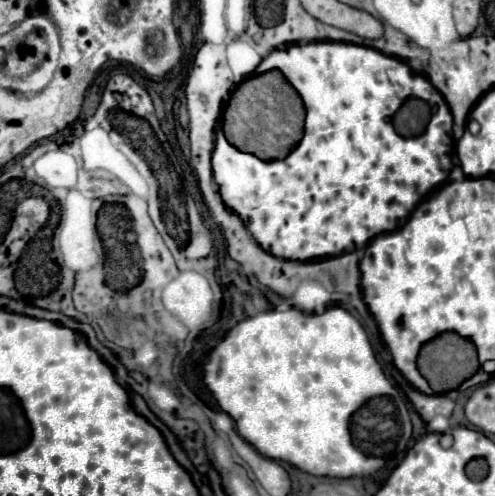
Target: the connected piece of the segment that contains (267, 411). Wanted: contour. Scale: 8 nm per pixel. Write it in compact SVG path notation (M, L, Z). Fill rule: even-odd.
M340 306L328 308L324 314L268 310L246 318L210 352L202 372L204 384L212 390L220 408L234 418L240 436L260 454L290 462L308 474L330 478L372 476L384 468L384 460L372 460L352 444L350 418L366 400L380 394L400 394L400 389L382 372L366 330L348 310Z

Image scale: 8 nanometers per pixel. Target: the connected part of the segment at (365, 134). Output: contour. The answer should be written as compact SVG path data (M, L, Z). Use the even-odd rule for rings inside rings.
M308 42L290 44L284 50L270 52L254 74L264 74L274 68L286 76L304 100L306 128L300 144L288 154L288 158L280 162L264 162L254 154L244 154L234 148L226 140L222 128L218 128L212 154L214 180L220 186L224 204L244 220L250 234L266 252L284 260L306 262L320 256L340 256L344 250L352 252L364 248L376 234L400 230L408 222L416 204L448 180L454 166L452 156L456 144L451 111L430 80L416 74L406 62L366 46ZM410 96L434 102L438 110L422 135L404 138L392 130L392 116Z

